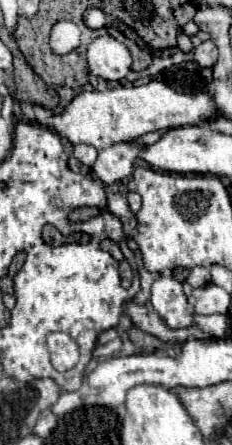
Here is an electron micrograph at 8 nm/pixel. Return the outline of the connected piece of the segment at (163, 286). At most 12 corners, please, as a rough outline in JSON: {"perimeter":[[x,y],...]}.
{"perimeter":[[161,275],[151,305],[171,329],[193,327],[183,285]]}

